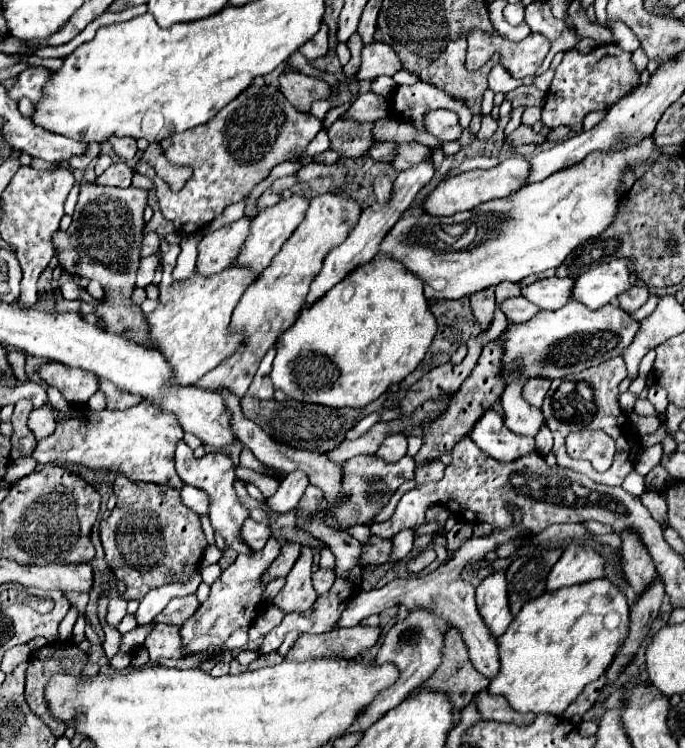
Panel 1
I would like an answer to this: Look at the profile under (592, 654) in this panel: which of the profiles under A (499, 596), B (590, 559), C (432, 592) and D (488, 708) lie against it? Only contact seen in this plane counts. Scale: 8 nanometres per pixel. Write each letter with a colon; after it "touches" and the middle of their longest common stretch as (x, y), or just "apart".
A: touches (507, 628)
B: touches (574, 585)
C: touches (497, 657)
D: touches (509, 704)

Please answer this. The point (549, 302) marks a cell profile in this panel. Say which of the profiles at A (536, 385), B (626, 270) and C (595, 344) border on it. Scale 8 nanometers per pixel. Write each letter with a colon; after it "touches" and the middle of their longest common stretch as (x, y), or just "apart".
A: apart
B: touches (570, 289)
C: touches (555, 309)

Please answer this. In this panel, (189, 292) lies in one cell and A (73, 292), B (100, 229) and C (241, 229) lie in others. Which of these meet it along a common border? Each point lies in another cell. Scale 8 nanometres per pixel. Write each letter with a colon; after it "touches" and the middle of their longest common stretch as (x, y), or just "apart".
A: apart
B: touches (148, 329)
C: touches (211, 274)

